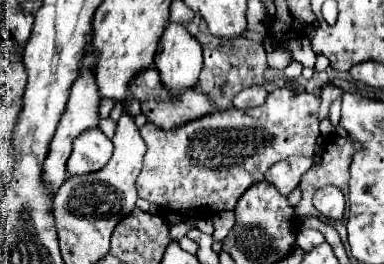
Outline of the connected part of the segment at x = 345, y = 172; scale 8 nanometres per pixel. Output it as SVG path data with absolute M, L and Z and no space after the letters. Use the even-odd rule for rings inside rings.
M337 135L335 139L331 139L325 149L323 149L323 161L317 167L311 167L301 181L301 189L303 189L303 199L301 203L295 207L297 215L315 215L317 219L323 219L323 223L331 225L337 229L337 233L341 235L341 241L347 241L347 231L345 231L345 219L341 221L333 221L327 219L323 215L319 215L319 211L313 207L313 193L325 185L335 185L339 187L343 193L347 193L347 181L349 181L349 165L351 165L351 157L353 151L359 149L349 137L341 137Z

